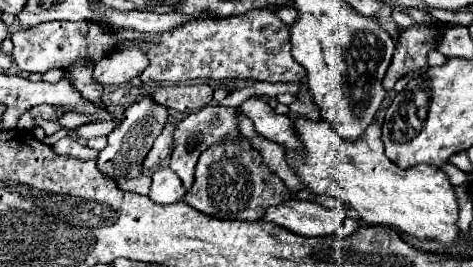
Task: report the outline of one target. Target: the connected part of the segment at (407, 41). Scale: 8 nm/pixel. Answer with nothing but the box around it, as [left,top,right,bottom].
[384,25,438,91]

